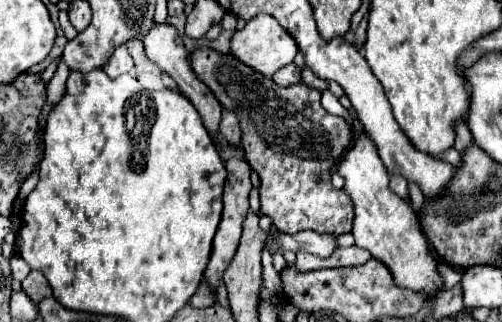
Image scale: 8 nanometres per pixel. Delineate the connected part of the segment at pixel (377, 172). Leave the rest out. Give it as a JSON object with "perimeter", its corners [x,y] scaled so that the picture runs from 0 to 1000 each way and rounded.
{"perimeter":[[[725,401],[709,413],[701,457],[669,512],[669,537],[685,556],[685,593],[705,630],[701,730],[709,742],[709,761],[733,773],[749,804],[769,817],[785,854],[785,873],[797,891],[849,904],[853,922],[865,922],[880,891],[880,866],[869,842],[869,792],[857,773],[849,730],[841,724],[837,686],[821,637],[777,593],[773,531],[765,525],[749,444]]]}

